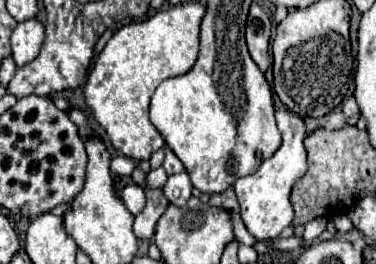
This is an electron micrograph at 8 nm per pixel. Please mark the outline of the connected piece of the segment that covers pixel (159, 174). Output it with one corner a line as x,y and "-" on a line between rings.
160,167
160,169
152,169
148,175
146,175
146,181
148,181
148,187
164,187
166,185
166,171

